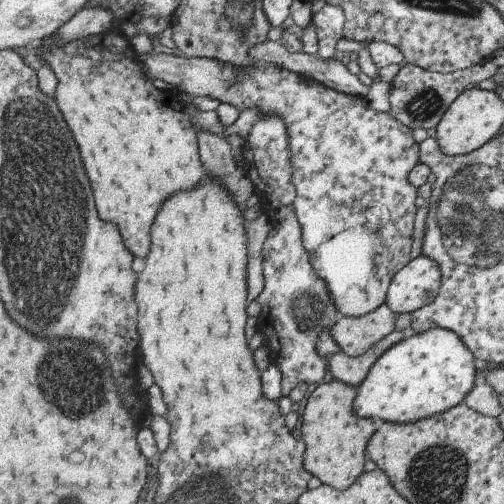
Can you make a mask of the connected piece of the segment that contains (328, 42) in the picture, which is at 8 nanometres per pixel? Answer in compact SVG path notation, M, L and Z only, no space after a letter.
M325 5L312 18L318 37L318 53L324 60L336 54L336 44L343 38L344 12L338 6Z

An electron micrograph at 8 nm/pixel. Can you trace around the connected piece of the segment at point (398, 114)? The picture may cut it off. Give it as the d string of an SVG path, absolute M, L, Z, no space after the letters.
M492 58L482 64L457 70L450 74L442 74L436 71L427 71L415 64L406 63L402 66L390 85L390 111L394 120L406 125L411 131L416 128L436 128L438 122L448 107L464 90L476 87L482 80L488 80L498 74L498 64L492 62Z

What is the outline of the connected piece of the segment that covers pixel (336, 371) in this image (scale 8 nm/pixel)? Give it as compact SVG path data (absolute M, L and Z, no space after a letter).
M394 330L379 340L372 349L368 350L366 355L351 357L342 351L334 354L328 359L330 364L328 378L358 387L367 378L368 371L376 362L377 357L392 348L394 344L398 344L402 338L404 338L404 333Z

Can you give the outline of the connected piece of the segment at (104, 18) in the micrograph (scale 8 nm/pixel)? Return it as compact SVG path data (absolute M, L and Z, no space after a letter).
M84 8L82 12L76 14L76 18L72 18L66 26L62 26L60 30L55 32L54 46L66 46L72 44L76 40L84 40L88 36L98 36L104 34L106 30L110 30L114 20L114 14L110 10L104 8Z

